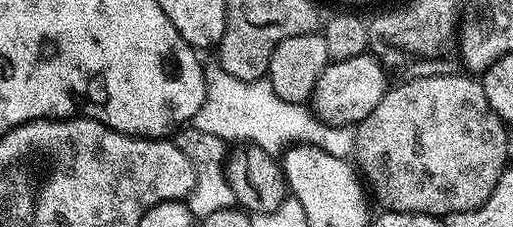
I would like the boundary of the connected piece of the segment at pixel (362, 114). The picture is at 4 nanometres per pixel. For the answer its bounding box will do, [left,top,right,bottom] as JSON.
[311,53,387,127]

